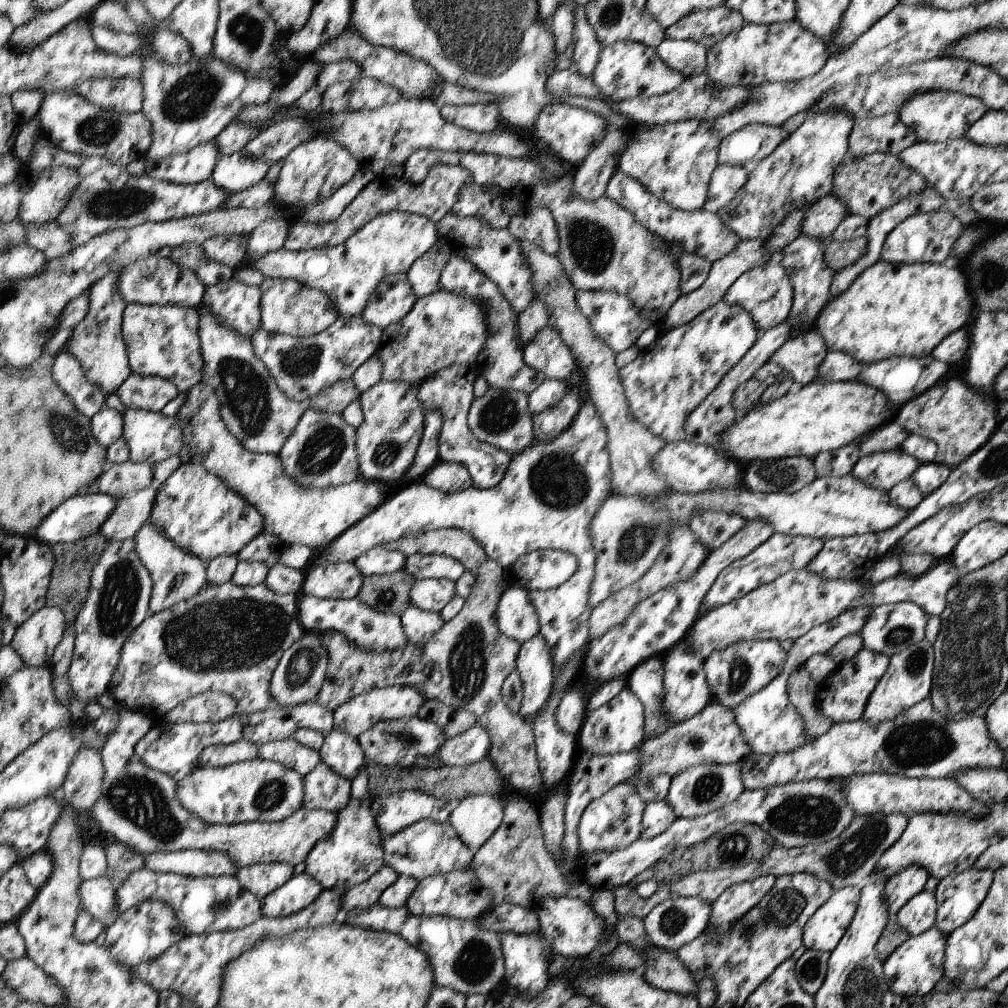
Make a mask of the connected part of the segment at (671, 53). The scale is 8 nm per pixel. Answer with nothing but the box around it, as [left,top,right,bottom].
[656,40,708,78]

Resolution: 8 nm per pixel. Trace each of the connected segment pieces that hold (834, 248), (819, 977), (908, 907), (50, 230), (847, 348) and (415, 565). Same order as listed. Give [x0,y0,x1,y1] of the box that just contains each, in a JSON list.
[[824,236,868,270],[795,949,830,995],[895,890,937,936],[24,223,74,259],[813,262,974,364],[405,554,465,583]]

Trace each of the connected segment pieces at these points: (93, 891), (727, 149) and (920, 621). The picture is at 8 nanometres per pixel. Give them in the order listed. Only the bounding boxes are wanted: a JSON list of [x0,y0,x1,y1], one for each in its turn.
[[80,874,118,929],[719,124,789,173],[860,601,927,657]]

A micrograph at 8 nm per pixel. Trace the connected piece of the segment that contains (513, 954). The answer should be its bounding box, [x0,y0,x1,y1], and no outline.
[499,932,553,998]

